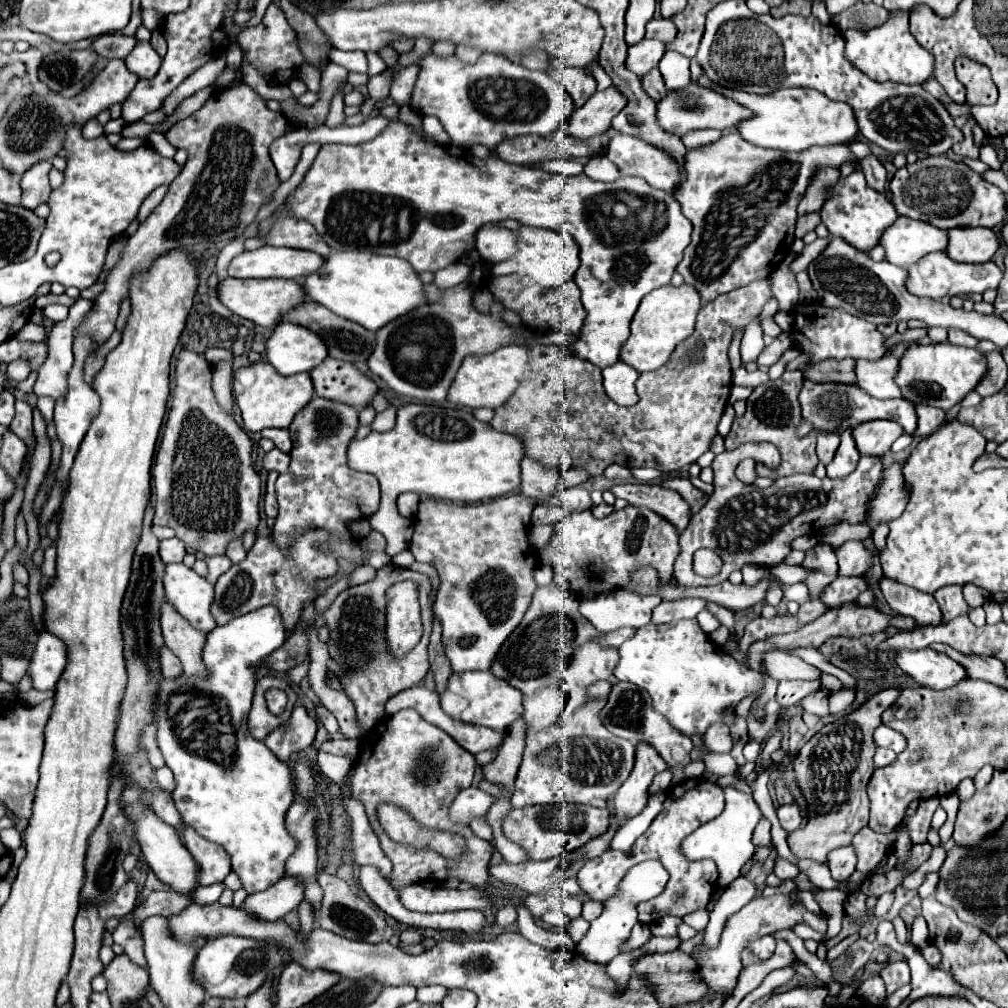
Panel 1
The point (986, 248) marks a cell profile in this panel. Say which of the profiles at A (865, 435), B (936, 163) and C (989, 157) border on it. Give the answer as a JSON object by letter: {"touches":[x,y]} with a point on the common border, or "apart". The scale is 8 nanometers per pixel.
{"A":"apart","B":{"touches":[970,227]},"C":"apart"}

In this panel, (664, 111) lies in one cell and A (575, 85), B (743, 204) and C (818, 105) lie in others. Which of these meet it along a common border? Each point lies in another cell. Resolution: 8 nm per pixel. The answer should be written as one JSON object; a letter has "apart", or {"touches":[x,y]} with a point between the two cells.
{"A":"apart","B":{"touches":[728,130]},"C":{"touches":[738,103]}}

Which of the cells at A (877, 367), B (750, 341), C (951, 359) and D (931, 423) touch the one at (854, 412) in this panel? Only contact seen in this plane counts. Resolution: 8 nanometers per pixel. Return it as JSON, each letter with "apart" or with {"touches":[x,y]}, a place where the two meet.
{"A":{"touches":[876,396]},"B":"apart","C":{"touches":[910,401]},"D":{"touches":[917,419]}}

